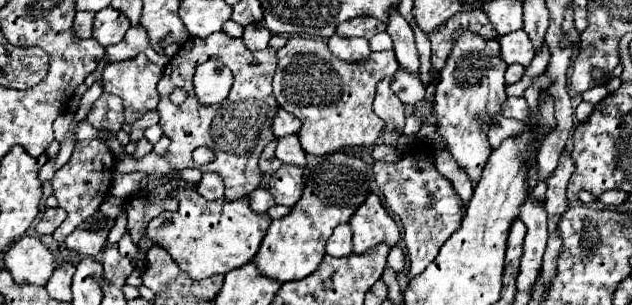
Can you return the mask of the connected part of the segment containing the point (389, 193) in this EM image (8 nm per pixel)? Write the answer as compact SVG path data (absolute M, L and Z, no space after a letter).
M415 142L413 150L403 156L399 162L375 162L373 172L375 172L375 182L385 198L387 208L399 216L401 226L405 230L403 240L407 246L407 256L409 256L409 274L407 280L413 276L421 274L425 266L433 262L437 256L439 248L445 244L447 236L451 236L463 218L461 212L461 200L457 194L453 194L453 188L441 174L437 174L433 160L429 158L429 152L423 148L425 144Z

